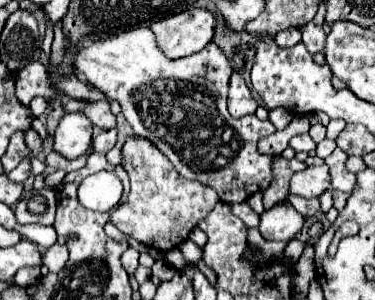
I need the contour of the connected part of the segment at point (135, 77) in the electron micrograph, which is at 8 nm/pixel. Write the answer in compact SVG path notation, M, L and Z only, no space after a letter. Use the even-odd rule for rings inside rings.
M131 27L127 31L99 39L87 47L81 47L73 57L73 73L85 77L91 85L99 87L109 99L121 103L123 115L133 127L137 137L151 141L173 163L181 177L199 181L217 191L223 203L243 203L253 193L263 193L272 180L273 157L261 155L257 143L261 137L275 133L273 123L259 121L255 115L235 119L227 111L229 75L233 73L225 53L211 41L203 51L189 55L187 59L171 61L155 43L155 35L149 27Z

